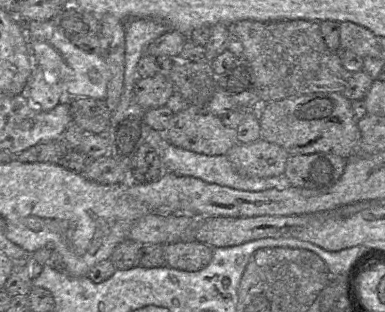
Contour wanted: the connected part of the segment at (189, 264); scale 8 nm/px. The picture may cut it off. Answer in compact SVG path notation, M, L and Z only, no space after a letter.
M201 242L165 245L166 265L186 272L199 272L212 260L214 248Z

